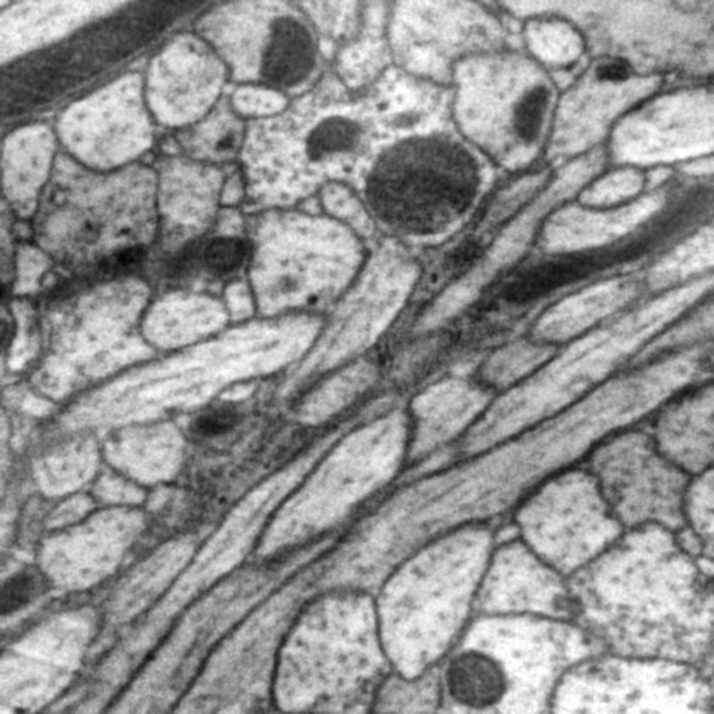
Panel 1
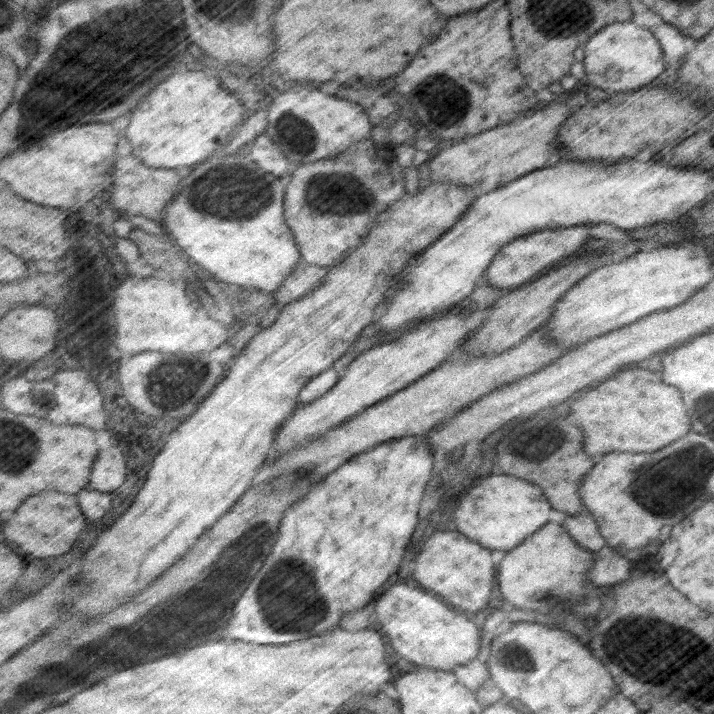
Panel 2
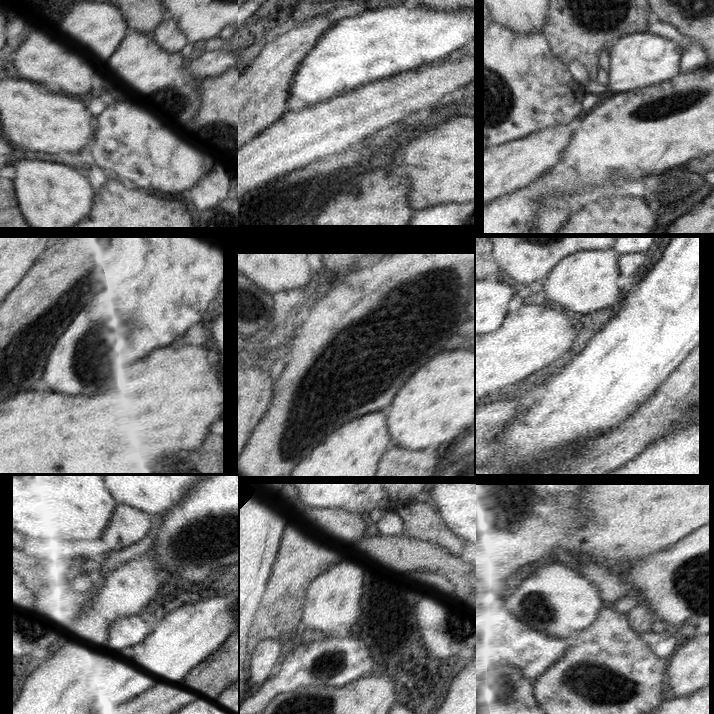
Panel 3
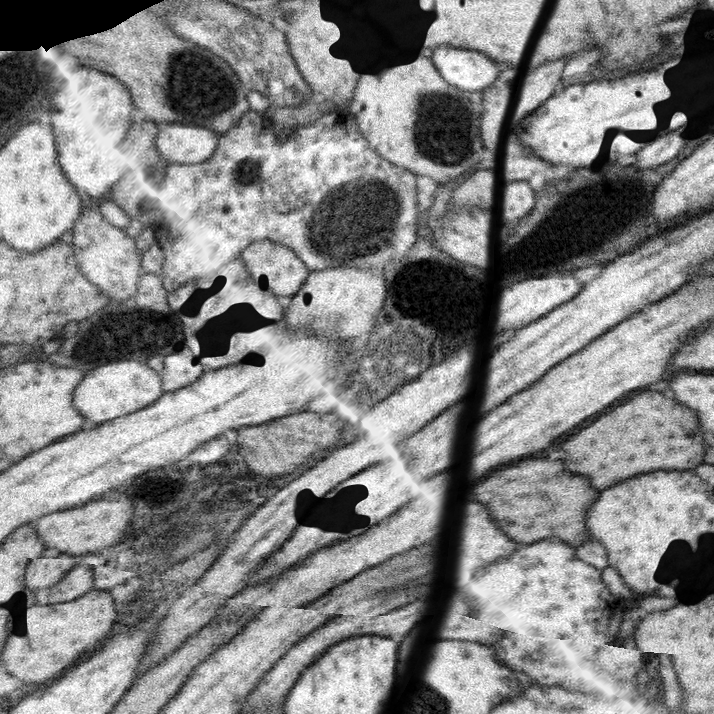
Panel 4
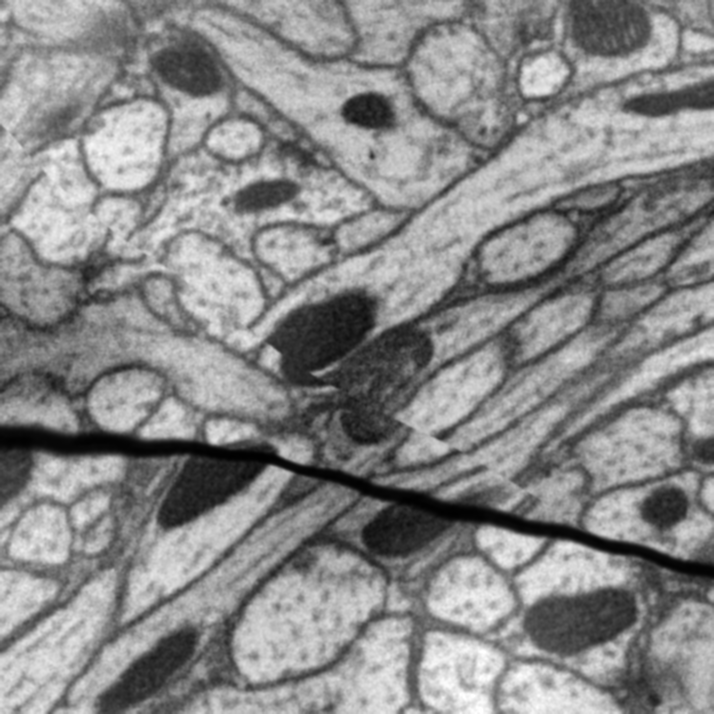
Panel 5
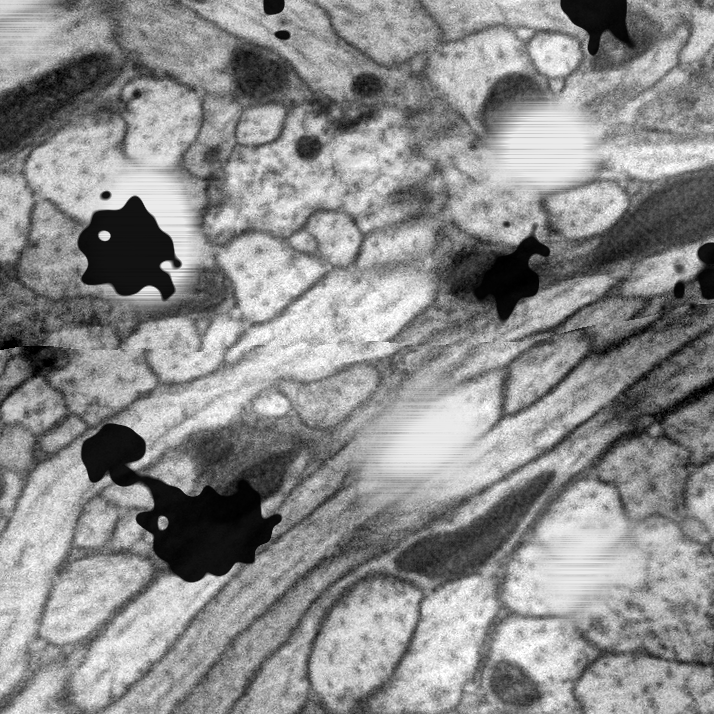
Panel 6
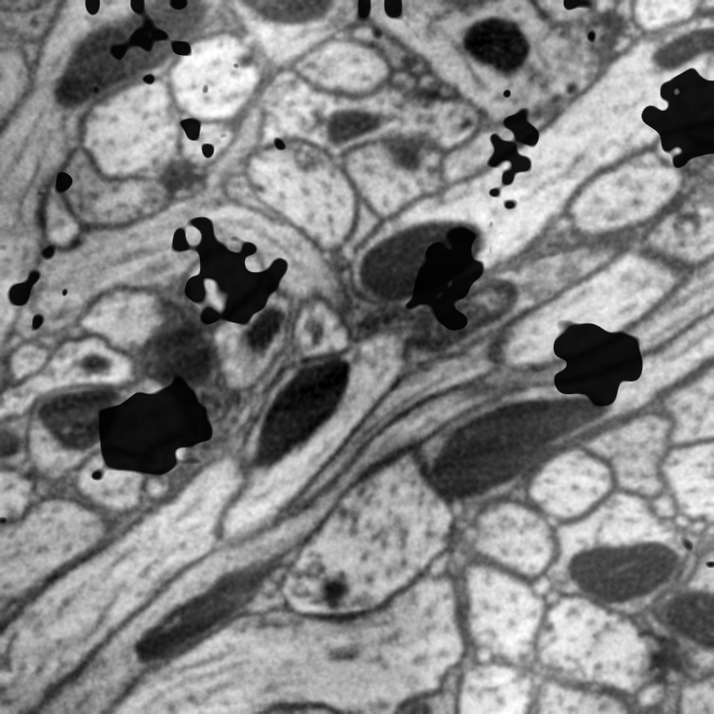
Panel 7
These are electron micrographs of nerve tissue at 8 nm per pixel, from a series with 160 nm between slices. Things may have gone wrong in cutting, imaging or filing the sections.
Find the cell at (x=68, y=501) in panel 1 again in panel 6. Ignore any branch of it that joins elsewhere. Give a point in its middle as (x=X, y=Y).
(x=131, y=529)

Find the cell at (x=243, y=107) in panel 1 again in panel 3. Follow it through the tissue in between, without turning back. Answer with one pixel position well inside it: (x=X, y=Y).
(x=555, y=599)

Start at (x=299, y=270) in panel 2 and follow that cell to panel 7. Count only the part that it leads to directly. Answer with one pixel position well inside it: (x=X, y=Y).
(x=368, y=220)

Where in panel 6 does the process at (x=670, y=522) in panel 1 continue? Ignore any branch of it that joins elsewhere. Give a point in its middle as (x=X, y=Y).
(x=650, y=468)

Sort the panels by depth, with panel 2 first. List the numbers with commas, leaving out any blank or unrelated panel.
2, 3, 7, 5, 6, 4, 1

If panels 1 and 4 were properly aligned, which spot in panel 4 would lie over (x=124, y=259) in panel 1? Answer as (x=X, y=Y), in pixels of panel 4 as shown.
(x=62, y=335)

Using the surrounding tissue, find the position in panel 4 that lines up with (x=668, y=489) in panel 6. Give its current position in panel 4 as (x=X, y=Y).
(x=547, y=512)

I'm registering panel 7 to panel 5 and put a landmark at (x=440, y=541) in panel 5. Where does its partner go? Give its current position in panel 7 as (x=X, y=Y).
(x=498, y=487)

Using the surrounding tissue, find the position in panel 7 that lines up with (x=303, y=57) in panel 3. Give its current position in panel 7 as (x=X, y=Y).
(x=557, y=308)

